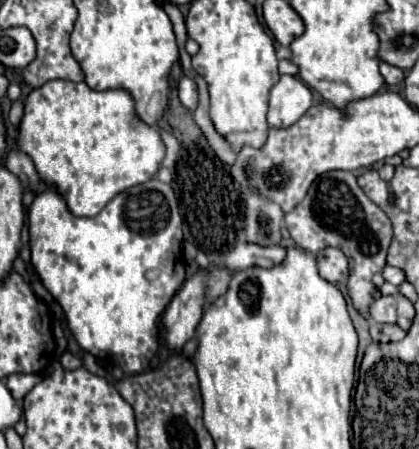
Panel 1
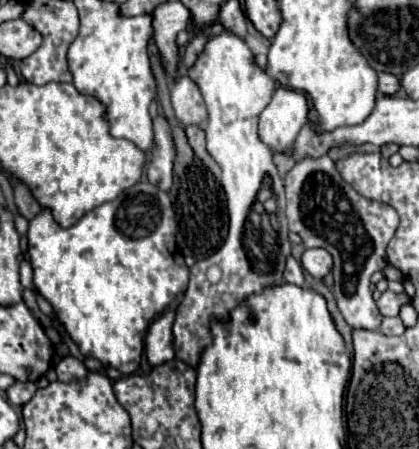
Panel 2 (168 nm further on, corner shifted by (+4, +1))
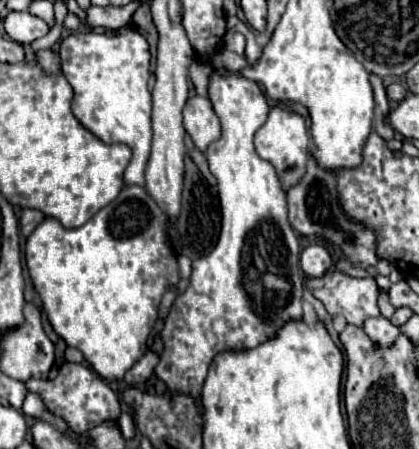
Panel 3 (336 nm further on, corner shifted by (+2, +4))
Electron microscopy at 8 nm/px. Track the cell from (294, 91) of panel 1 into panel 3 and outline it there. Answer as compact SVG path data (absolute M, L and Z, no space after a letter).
M278 103L270 109L266 123L256 131L256 137L254 137L256 153L276 167L284 189L288 189L290 183L296 183L302 177L302 171L306 171L308 143L310 143L310 137L308 137L308 131L306 131L304 117L300 113L288 109L282 103Z

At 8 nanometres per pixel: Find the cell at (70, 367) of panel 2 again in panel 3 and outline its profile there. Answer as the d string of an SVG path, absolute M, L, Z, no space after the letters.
M64 363L58 371L58 377L52 381L44 381L40 387L40 379L28 379L26 383L28 391L40 393L44 399L44 405L54 411L54 415L60 415L72 431L84 433L86 429L106 421L106 419L118 419L120 417L120 401L116 393L102 381L98 373L94 373L90 367L80 363Z

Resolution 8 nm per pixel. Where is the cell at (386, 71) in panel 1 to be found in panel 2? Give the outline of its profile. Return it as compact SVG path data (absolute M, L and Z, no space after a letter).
M380 72L378 74L378 90L386 96L392 96L400 90L400 80L392 74L386 74L386 72Z

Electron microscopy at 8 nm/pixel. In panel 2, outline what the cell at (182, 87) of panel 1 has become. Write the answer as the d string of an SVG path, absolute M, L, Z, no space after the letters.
M186 76L178 78L178 82L172 86L172 106L174 106L178 122L184 126L194 124L202 128L208 120L208 112L200 96L200 90Z

